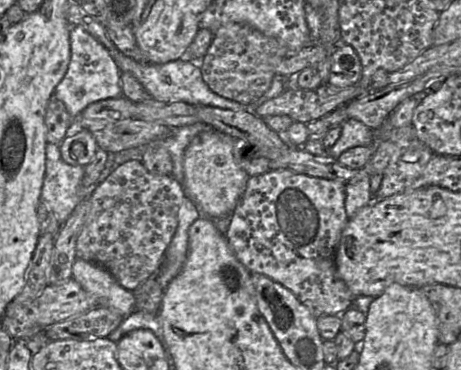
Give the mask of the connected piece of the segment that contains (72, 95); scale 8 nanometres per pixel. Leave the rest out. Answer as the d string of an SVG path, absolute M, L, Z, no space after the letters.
M80 25L70 28L70 62L63 79L56 86L54 96L64 103L73 119L90 104L122 95L120 70L109 51Z

